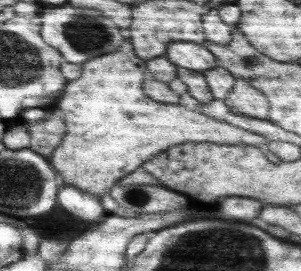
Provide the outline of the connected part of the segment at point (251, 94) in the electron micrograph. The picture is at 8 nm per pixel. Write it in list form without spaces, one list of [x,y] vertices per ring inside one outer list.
[[[236,79],[233,89],[224,99],[225,105],[233,113],[265,120],[270,110],[268,99],[263,92],[249,85],[250,83],[245,79]]]

